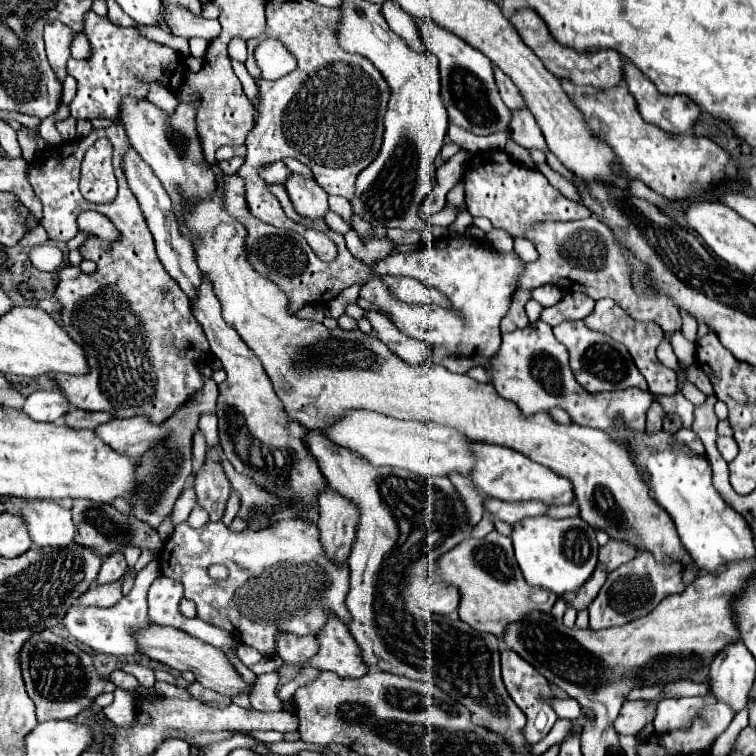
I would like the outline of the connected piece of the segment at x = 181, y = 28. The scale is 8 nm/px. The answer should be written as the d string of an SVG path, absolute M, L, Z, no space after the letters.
M165 4L165 8L169 12L171 34L175 34L175 36L183 36L183 38L201 36L201 38L205 38L205 40L211 42L221 32L219 20L199 18L199 16L193 16L191 12L187 12L185 8L169 6L169 4Z

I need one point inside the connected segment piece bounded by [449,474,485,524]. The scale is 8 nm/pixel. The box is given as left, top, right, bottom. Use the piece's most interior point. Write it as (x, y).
(475, 501)

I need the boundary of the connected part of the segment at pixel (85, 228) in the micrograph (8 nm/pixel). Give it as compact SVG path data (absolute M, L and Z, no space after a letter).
M83 212L83 214L79 214L77 226L79 226L79 232L95 234L95 236L105 238L105 240L115 240L117 238L115 226L99 212Z

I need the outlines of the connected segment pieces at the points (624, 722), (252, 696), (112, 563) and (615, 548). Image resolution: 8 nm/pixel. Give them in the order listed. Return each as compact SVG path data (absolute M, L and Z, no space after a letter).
M631 700L625 702L621 708L621 714L615 720L615 730L619 734L627 736L637 736L647 724L653 722L655 718L655 704L647 700Z
M271 672L271 674L261 674L257 676L255 684L251 686L249 692L249 702L251 706L259 708L259 710L267 710L267 712L277 712L283 708L281 700L277 700L275 690L277 690L277 682L279 682L279 674Z
M117 550L117 554L111 554L109 558L103 560L99 576L97 576L97 584L109 584L119 580L127 570L127 562L123 556L123 550Z
M611 538L605 546L599 548L599 562L605 564L605 568L611 572L611 570L619 568L621 564L629 562L635 554L637 554L637 548L633 544L617 542Z

